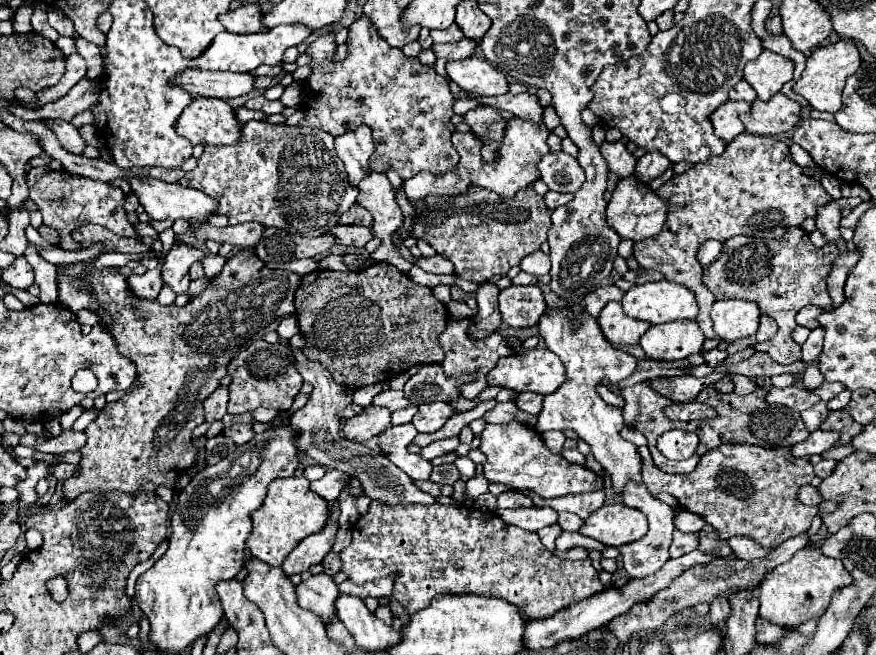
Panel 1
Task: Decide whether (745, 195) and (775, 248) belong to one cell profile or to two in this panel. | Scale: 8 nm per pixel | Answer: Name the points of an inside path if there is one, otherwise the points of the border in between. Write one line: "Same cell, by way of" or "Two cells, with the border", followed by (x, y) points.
Two cells, with the border (724, 243), (736, 235), (779, 239), (789, 228), (800, 226)

